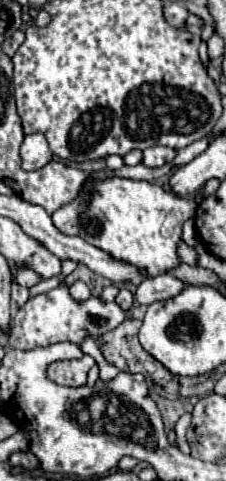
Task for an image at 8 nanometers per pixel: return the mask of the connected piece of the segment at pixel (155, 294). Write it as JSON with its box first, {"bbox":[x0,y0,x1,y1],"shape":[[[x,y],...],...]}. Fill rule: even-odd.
{"bbox":[134,274,184,304],"shape":[[[158,274],[158,276],[152,276],[152,278],[146,278],[134,298],[140,302],[140,304],[152,304],[156,300],[168,300],[170,296],[176,296],[178,292],[182,292],[184,288],[184,282],[174,278],[172,274]]]}

